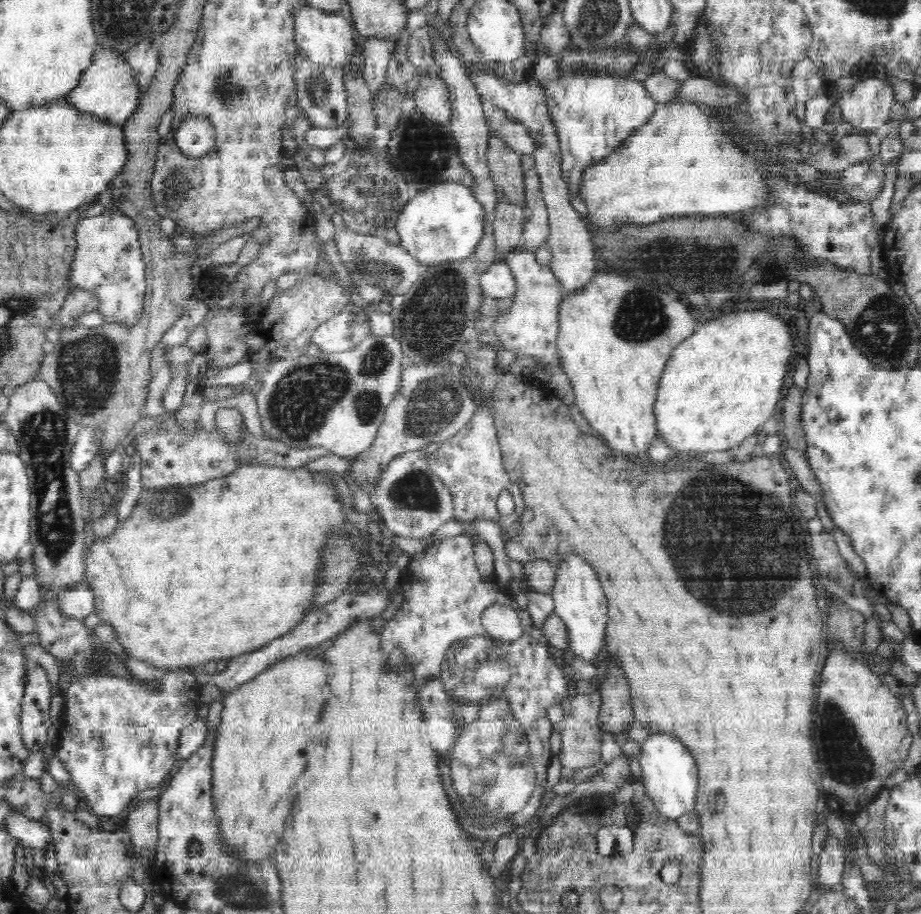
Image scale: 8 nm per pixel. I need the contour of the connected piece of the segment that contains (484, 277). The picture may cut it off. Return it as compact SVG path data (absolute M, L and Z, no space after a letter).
M497 261L490 268L486 268L486 272L482 272L479 276L479 284L483 289L484 297L491 297L499 301L512 298L517 292L512 268L503 261Z

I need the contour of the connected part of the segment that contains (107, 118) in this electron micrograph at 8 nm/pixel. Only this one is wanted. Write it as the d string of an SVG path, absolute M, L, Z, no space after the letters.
M98 48L94 51L93 62L81 72L77 87L73 88L65 99L80 112L95 114L105 122L122 126L136 111L136 106L139 105L138 96L138 85L126 56L122 55L121 51Z

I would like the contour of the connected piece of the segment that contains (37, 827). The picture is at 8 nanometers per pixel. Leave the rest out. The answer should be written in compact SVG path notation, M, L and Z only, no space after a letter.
M13 807L12 814L6 818L4 828L25 847L42 850L44 854L46 854L48 846L53 843L50 828L41 823L40 820L36 821L24 816Z

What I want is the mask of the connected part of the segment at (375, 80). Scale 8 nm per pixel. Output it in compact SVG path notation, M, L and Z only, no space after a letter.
M368 38L363 40L361 57L364 65L359 69L362 72L371 96L385 84L388 72L388 65L393 55L393 41L378 38Z

